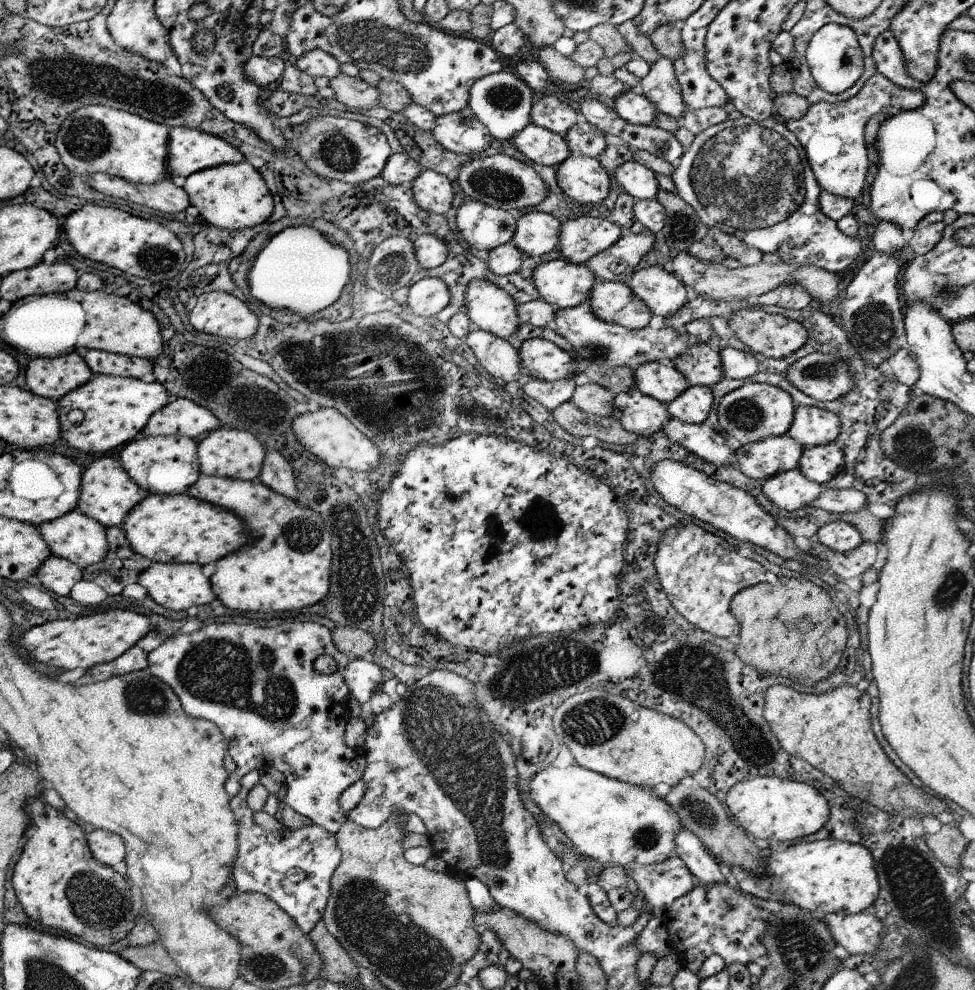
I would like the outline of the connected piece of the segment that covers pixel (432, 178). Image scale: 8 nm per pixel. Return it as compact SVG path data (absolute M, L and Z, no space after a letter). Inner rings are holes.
M423 169L410 185L420 208L433 214L446 214L452 209L454 192L452 182L431 169Z

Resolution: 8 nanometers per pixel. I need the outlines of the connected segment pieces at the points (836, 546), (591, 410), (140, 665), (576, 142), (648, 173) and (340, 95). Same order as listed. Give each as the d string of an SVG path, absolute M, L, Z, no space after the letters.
M843 520L825 524L817 531L815 539L838 553L853 551L862 544L858 529Z
M589 383L575 388L571 402L583 412L604 418L613 413L614 398L616 394L612 390Z
M136 644L130 651L126 651L122 656L119 656L118 659L89 668L86 675L82 676L76 684L85 685L90 684L90 682L98 682L111 676L146 669L147 666L147 652L144 652L144 649Z
M581 120L564 135L571 155L597 158L606 150L606 135L598 128Z
M632 160L617 169L618 186L636 201L654 200L661 189L656 174L644 164Z
M340 73L330 80L329 87L334 90L336 99L350 108L368 110L380 100L376 86L370 86L360 77L350 77Z

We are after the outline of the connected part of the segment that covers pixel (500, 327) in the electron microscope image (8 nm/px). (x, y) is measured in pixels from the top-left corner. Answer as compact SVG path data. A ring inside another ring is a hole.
M472 280L468 284L464 310L469 320L474 324L473 328L490 332L490 334L504 338L504 340L508 340L516 334L521 325L520 318L518 318L518 308L512 296L488 280Z

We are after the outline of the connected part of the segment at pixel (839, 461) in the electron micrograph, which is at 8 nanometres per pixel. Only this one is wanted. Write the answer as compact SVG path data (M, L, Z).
M832 443L805 448L799 470L808 480L824 486L834 476L838 476L838 472L844 472L844 454Z

